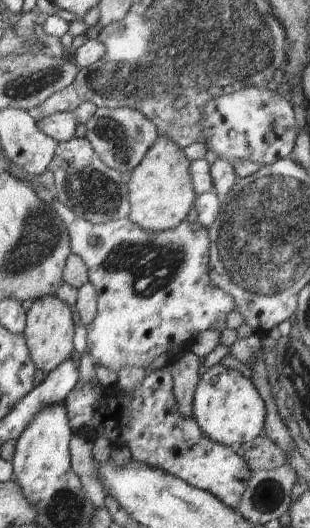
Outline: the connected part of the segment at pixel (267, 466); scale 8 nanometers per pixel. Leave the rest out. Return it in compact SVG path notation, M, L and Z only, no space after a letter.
M265 434L256 437L251 448L241 457L253 473L269 471L288 464L285 452Z

